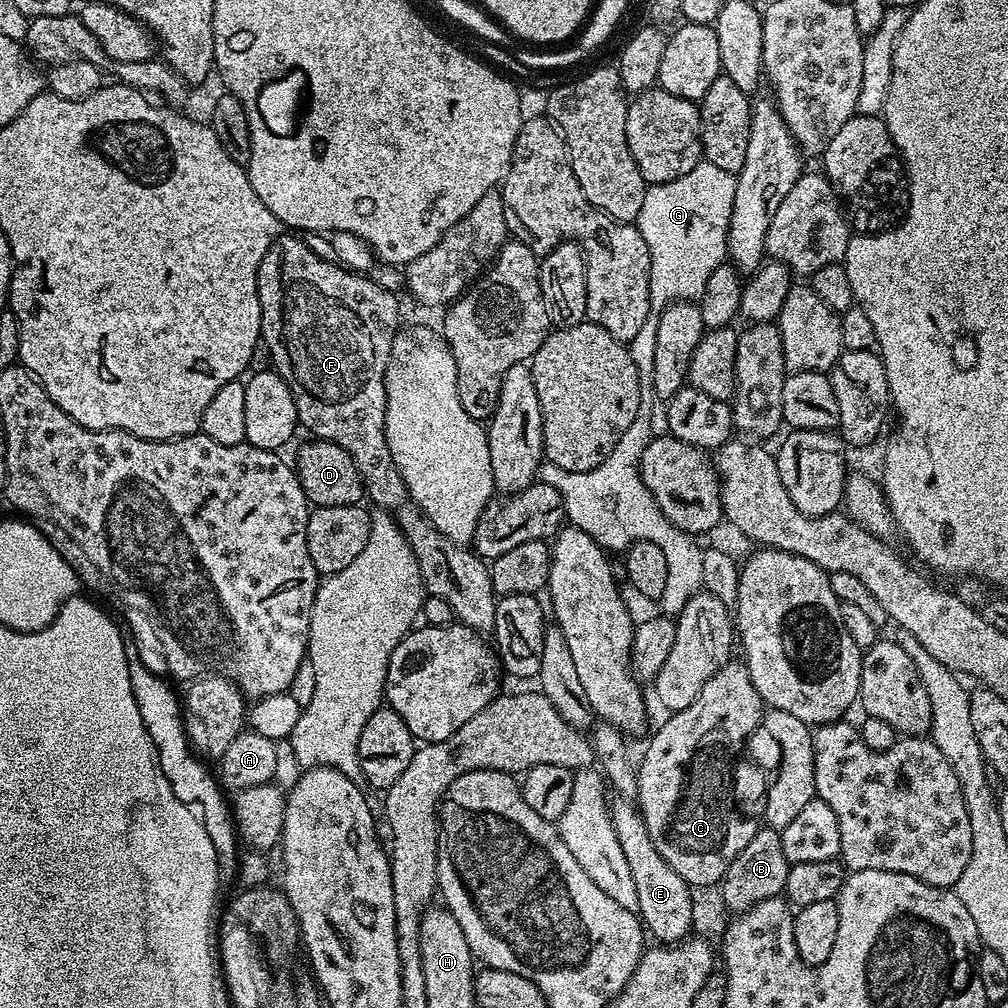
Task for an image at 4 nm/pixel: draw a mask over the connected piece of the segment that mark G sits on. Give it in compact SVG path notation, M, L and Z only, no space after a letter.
M701 159L690 174L682 174L682 178L647 185L642 210L634 223L640 229L642 238L646 238L646 246L650 246L650 306L653 311L646 322L642 322L642 330L627 341L628 353L630 358L634 358L640 379L639 412L614 450L594 470L570 472L546 462L538 473L539 481L552 486L563 498L567 521L589 534L601 548L610 552L624 552L638 541L653 542L661 547L666 559L667 576L658 607L663 615L673 618L679 616L686 602L703 589L704 551L701 545L697 545L699 543L695 537L678 530L662 514L661 507L642 482L640 474L642 451L654 435L650 414L656 400L652 390L652 371L658 318L666 306L680 300L695 301L702 290L706 290L706 278L710 278L710 274L725 263L735 189L736 176L706 159Z

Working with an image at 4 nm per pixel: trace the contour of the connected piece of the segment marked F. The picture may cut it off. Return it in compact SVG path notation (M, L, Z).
M281 234L277 236L275 242L270 246L270 250L266 250L266 258L262 258L262 262L258 266L258 278L256 279L258 302L260 303L260 334L262 344L263 347L268 347L268 352L272 355L271 367L286 382L286 386L290 386L290 390L294 394L294 406L296 407L296 419L299 427L303 431L305 428L306 431L312 432L308 434L311 434L315 439L329 440L338 446L342 446L342 450L346 450L346 454L350 454L350 458L354 458L354 466L360 472L360 478L364 482L364 491L367 499L369 501L372 499L379 509L389 513L400 528L400 533L406 538L406 542L418 562L418 570L424 583L425 593L429 596L445 599L450 605L450 610L454 610L456 620L461 624L465 624L467 628L472 628L475 632L481 634L491 633L496 626L496 601L498 597L496 591L492 588L492 574L489 565L481 557L477 556L475 551L469 550L465 545L456 544L448 536L443 536L424 517L424 511L410 499L406 482L390 454L390 446L386 446L386 434L384 433L384 423L386 422L386 386L384 385L384 375L388 369L388 361L392 359L392 344L396 340L398 329L401 327L401 325L399 326L400 304L396 301L397 293L389 290L384 284L382 286L375 284L372 280L367 280L370 279L367 275L356 271L349 271L331 259L328 259L329 261L323 260L310 245L303 244L299 238L301 239L296 234Z

